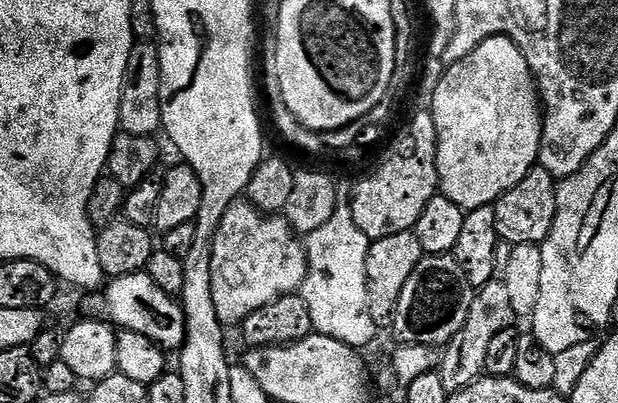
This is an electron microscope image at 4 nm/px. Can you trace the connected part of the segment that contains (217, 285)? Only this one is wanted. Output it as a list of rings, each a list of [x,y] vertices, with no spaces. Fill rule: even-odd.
[[[237,202],[230,206],[230,210],[226,210],[216,231],[216,237],[212,239],[214,307],[217,308],[218,318],[224,325],[243,325],[244,319],[254,314],[254,310],[262,310],[262,306],[270,306],[270,302],[283,296],[299,293],[307,273],[308,251],[304,248],[304,240],[283,215],[265,215],[247,202]]]

